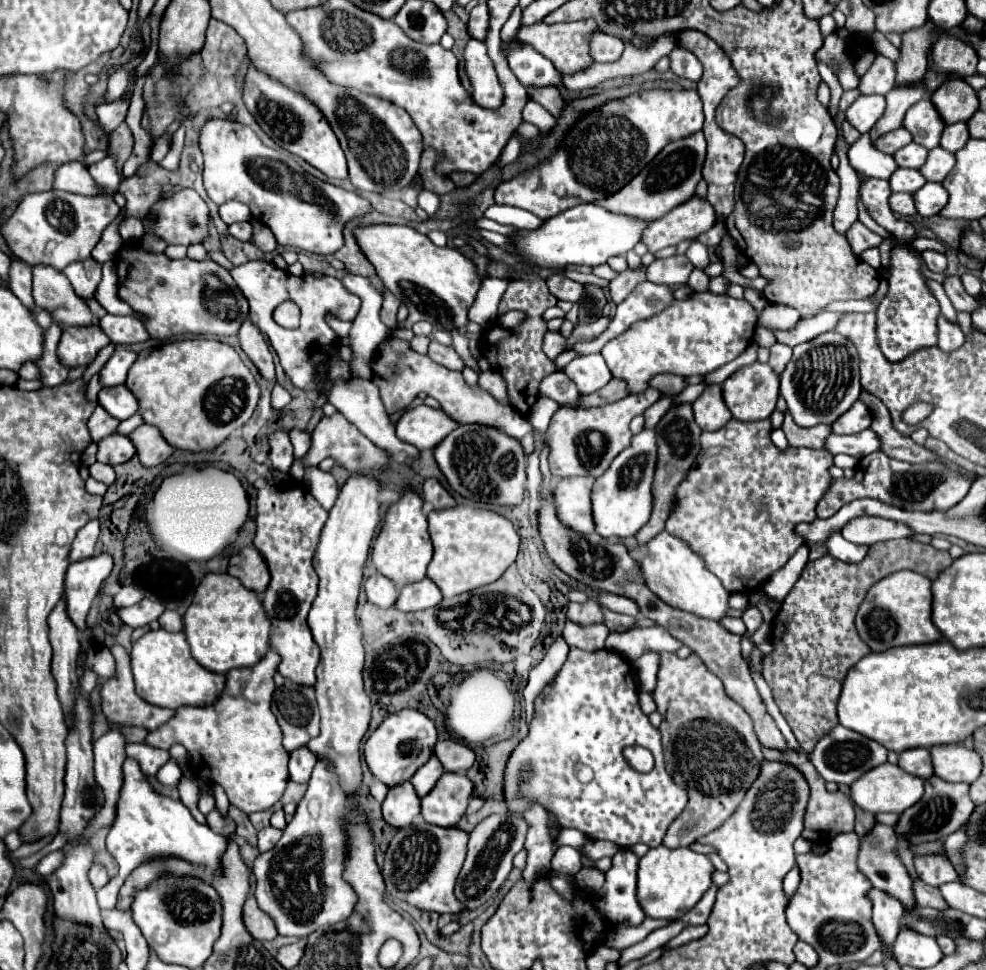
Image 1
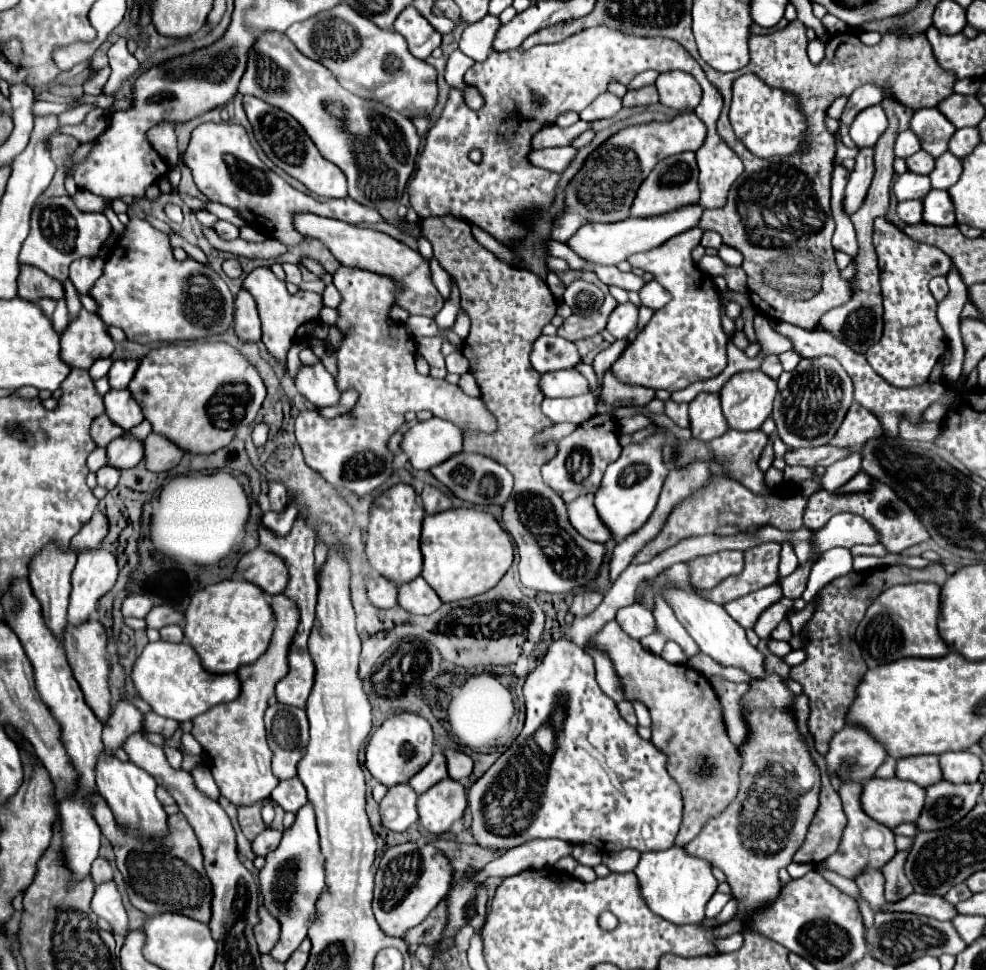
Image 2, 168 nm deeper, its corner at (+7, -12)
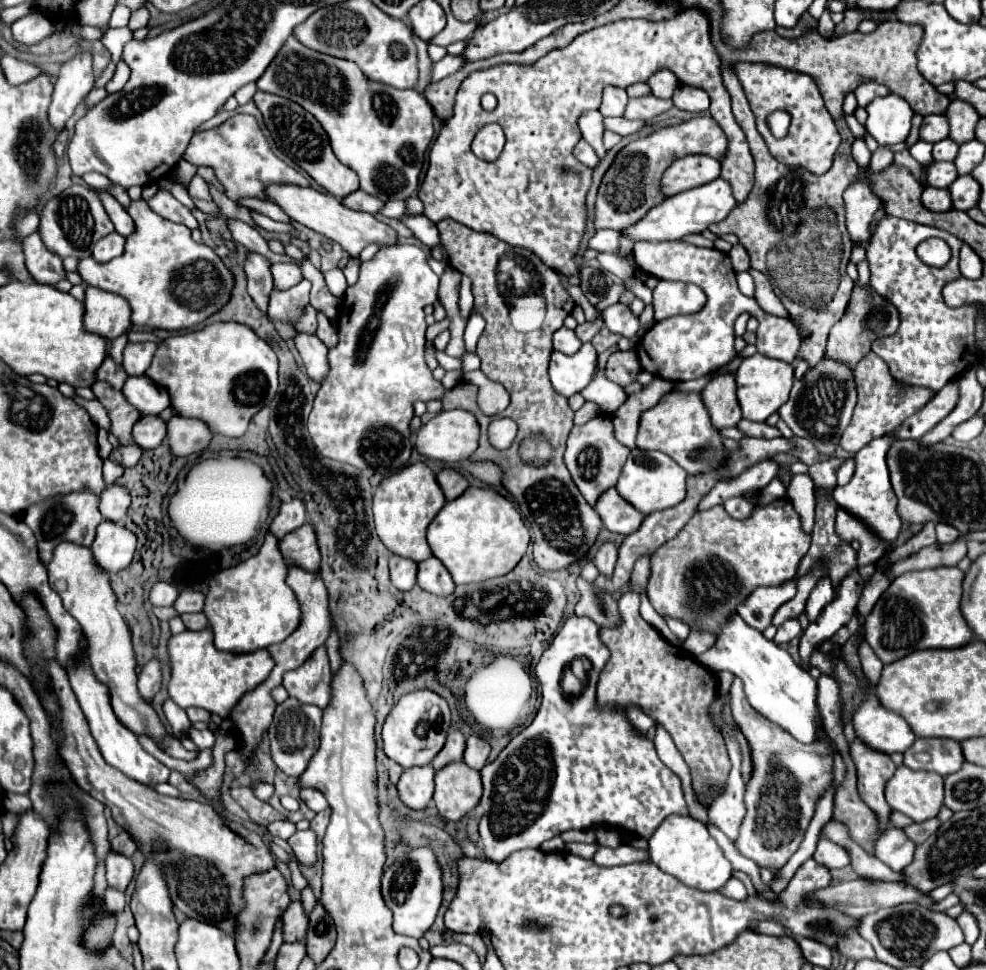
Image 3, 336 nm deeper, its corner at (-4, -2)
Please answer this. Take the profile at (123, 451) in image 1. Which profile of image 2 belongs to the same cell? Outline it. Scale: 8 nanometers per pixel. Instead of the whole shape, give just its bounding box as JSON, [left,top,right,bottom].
[106,434,144,470]

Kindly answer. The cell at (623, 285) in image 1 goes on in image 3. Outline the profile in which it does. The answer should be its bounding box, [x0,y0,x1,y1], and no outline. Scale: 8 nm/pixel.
[575,313,603,344]

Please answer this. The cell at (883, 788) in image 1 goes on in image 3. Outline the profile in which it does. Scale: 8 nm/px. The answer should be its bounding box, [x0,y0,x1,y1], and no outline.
[885,766,943,822]

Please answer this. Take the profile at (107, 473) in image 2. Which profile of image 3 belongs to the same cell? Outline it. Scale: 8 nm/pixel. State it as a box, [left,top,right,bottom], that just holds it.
[109,444,143,468]

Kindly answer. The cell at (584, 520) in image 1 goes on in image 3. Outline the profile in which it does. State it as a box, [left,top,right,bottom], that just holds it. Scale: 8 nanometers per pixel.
[595,488,645,536]

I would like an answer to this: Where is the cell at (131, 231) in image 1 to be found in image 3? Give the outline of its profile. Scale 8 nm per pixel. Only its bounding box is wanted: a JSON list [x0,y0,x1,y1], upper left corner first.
[83,173,112,189]

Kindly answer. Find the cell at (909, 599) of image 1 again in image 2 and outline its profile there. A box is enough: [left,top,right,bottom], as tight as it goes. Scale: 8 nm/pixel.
[856,582,950,668]

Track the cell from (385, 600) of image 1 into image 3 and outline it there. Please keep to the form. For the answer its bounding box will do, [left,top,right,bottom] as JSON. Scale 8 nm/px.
[389,554,417,590]

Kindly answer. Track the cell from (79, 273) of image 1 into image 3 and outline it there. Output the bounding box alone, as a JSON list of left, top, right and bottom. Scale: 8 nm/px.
[93,232,125,262]

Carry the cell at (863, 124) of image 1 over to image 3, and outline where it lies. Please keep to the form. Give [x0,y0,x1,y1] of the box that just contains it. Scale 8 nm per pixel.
[867,94,913,146]

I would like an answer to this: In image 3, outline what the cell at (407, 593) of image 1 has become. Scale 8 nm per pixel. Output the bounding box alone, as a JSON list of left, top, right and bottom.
[417,556,455,596]

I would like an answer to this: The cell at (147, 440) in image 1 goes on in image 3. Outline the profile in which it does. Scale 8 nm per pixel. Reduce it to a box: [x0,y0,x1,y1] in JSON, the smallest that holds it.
[167,416,215,456]

